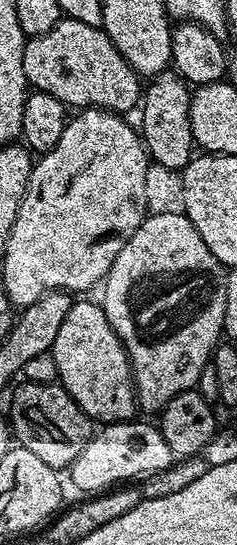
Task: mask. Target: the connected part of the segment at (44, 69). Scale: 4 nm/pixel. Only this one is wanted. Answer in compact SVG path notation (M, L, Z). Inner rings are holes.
M62 18L47 34L28 37L23 50L23 74L30 89L51 94L51 98L59 98L59 102L73 110L104 108L106 112L129 114L143 99L142 77L125 61L123 54L119 54L104 28L78 20Z

